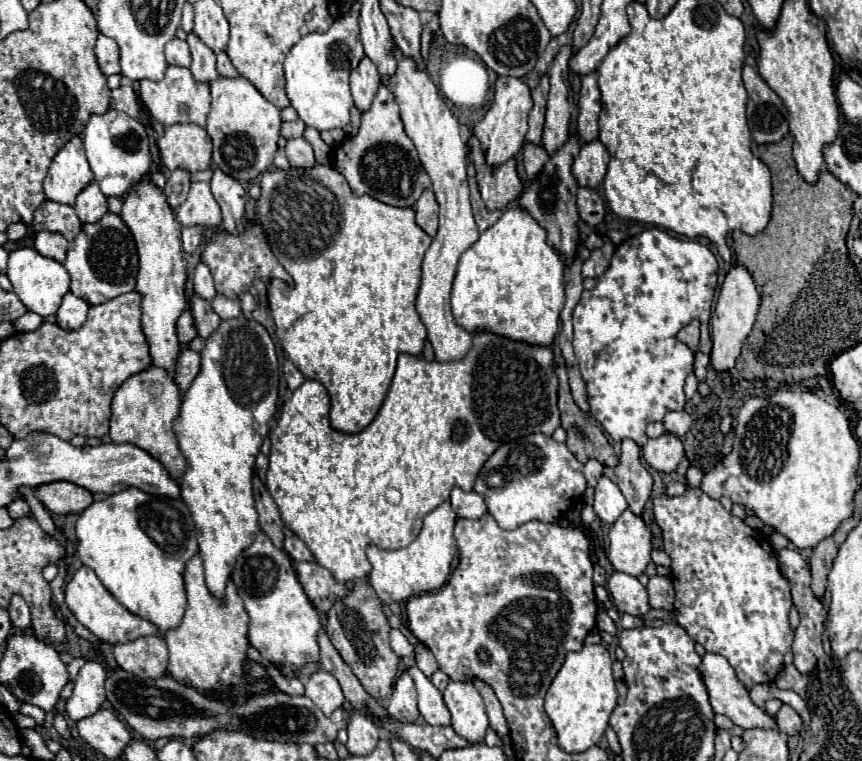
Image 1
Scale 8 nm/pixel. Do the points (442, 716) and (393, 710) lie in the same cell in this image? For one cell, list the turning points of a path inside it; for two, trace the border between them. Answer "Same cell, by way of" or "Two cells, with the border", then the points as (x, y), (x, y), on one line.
Two cells, with the border (407, 670), (408, 675), (410, 675), (412, 681), (414, 681), (417, 689), (417, 706), (420, 710), (421, 716)

